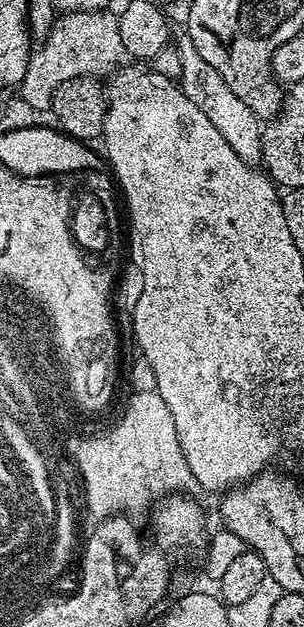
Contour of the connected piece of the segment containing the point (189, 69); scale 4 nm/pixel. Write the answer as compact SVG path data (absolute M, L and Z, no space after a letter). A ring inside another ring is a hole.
M188 41L176 48L181 59L181 73L179 86L189 101L198 105L199 109L206 114L211 125L223 134L227 145L248 163L257 165L262 162L262 130L263 125L253 110L245 101L238 97L233 89L227 85L226 79L217 69L212 68L207 61L200 56L195 45Z

